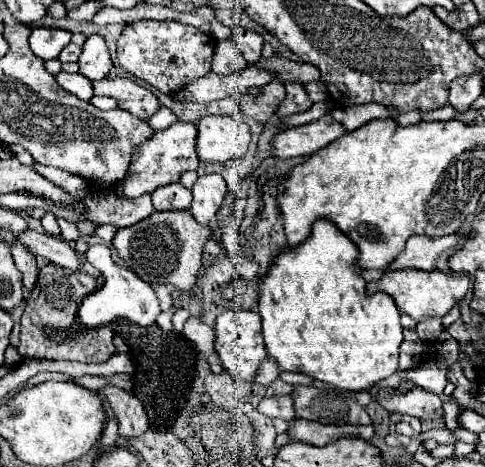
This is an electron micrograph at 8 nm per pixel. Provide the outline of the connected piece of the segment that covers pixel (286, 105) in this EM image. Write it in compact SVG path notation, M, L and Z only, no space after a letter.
M285 83L285 89L287 89L287 97L283 99L281 107L277 109L277 115L279 117L303 113L303 111L307 111L313 105L311 99L307 97L305 89L299 83Z

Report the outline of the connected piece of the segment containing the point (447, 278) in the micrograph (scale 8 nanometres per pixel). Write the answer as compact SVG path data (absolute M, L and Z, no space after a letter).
M417 269L389 271L389 273L383 273L383 277L377 283L367 283L367 295L379 293L379 291L387 293L389 297L393 297L399 311L413 317L415 321L447 315L465 297L467 289L469 289L467 275L445 275L439 271L417 271Z

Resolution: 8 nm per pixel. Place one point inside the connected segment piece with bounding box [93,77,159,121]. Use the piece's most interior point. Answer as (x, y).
(130, 96)

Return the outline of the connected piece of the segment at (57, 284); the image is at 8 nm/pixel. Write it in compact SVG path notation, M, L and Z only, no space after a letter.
M53 263L45 265L39 271L39 279L27 297L27 307L21 319L21 343L17 347L19 355L29 359L69 359L81 363L107 361L115 353L111 327L95 327L85 331L77 327L77 309L81 301L95 291L95 287L97 281L81 271L71 271Z

